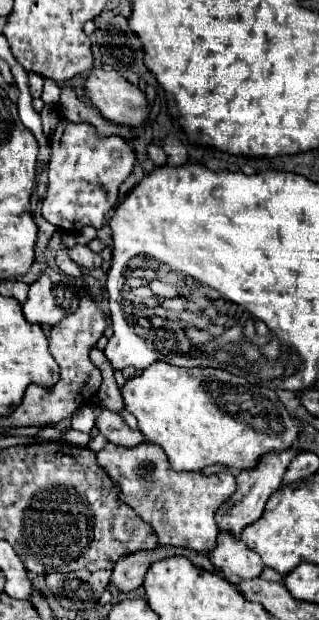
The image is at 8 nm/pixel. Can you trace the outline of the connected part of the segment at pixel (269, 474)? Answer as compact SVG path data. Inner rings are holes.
M291 448L287 452L281 452L281 454L269 454L267 458L261 460L261 464L253 470L243 470L235 476L237 480L237 490L233 494L233 498L229 498L215 514L215 520L217 520L217 526L221 532L227 532L235 538L241 536L241 530L249 524L253 524L257 518L261 518L263 514L263 508L265 508L265 502L269 500L269 496L273 492L277 492L281 488L281 478L289 466L289 462L297 456L297 450Z

